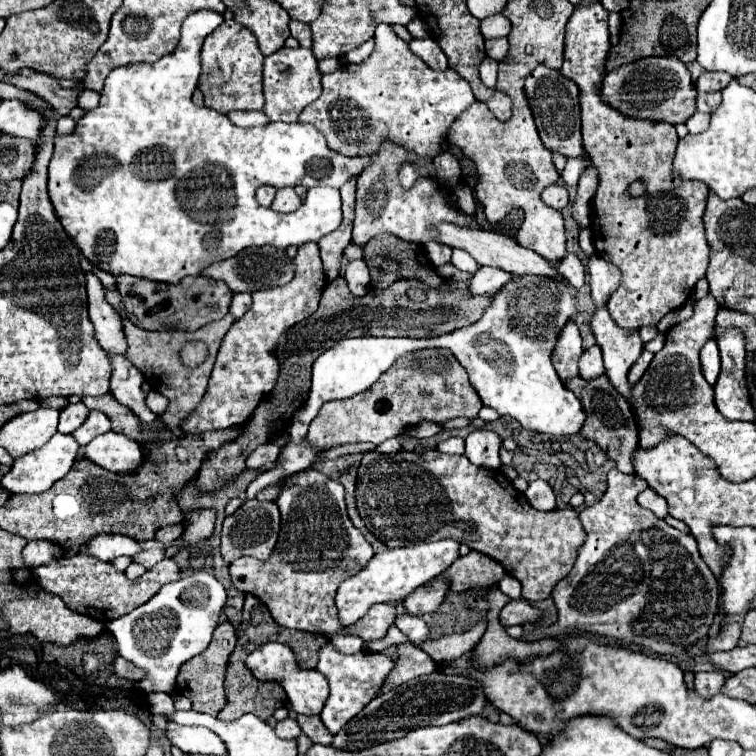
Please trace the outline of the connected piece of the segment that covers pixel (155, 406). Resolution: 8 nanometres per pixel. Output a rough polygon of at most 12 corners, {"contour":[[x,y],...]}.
{"contour":[[149,391],[147,407],[157,417],[167,409],[167,399]]}

